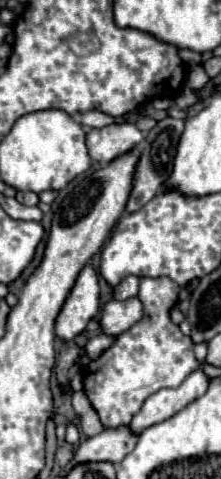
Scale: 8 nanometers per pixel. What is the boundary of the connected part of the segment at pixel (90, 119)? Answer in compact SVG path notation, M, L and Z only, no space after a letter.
M90 111L90 113L82 115L82 123L88 125L88 127L106 127L106 125L116 123L116 117L106 115L102 111Z

